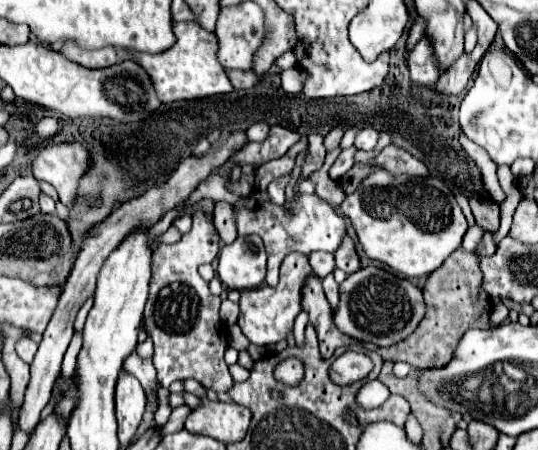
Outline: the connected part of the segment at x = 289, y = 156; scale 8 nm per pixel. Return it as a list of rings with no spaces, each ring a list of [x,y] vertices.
[[[301,137],[301,141],[299,141],[297,145],[293,145],[283,157],[273,159],[273,161],[261,165],[261,167],[257,169],[257,173],[255,173],[255,187],[261,189],[261,191],[265,191],[267,185],[269,185],[273,179],[277,179],[277,177],[281,177],[281,175],[289,175],[289,173],[293,171],[293,167],[295,167],[295,157],[297,157],[305,147],[307,147],[307,137]]]

